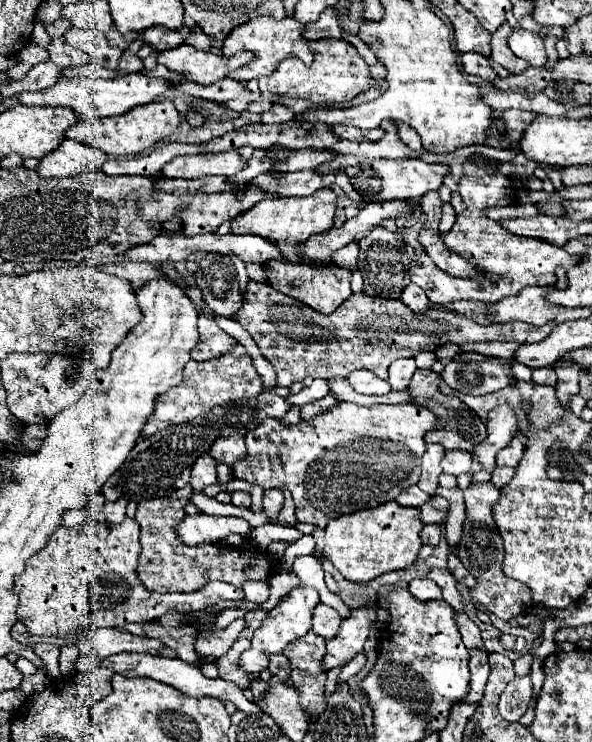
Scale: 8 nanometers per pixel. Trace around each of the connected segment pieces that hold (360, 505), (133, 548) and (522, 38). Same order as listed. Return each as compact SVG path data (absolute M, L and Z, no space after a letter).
M339 403L335 409L325 411L311 421L301 421L293 427L283 427L281 421L263 421L257 429L245 435L247 457L239 465L233 465L233 475L251 483L259 483L263 489L287 485L293 493L297 521L325 527L327 519L355 513L367 507L379 507L395 501L397 495L417 485L421 477L421 457L425 453L425 433L441 429L441 421L429 409L417 405L371 405L361 407L355 403Z
M125 517L125 521L119 523L119 525L113 525L113 523L107 523L107 521L105 521L105 523L99 523L99 521L95 521L95 519L85 521L85 523L77 525L77 527L65 527L65 525L61 525L61 527L53 533L53 537L49 539L49 545L47 545L41 553L35 553L35 555L27 561L27 571L15 577L15 591L19 593L17 619L19 619L21 623L27 625L27 629L29 629L31 635L69 637L69 635L73 635L73 633L77 633L77 631L83 631L83 629L123 627L123 625L127 625L127 623L143 623L143 621L151 621L151 619L163 617L163 615L167 615L167 613L171 613L171 611L177 611L177 613L195 613L195 611L207 609L207 607L217 605L217 603L221 603L221 605L229 605L229 603L239 603L239 601L243 599L243 591L241 591L241 589L233 589L233 585L223 583L223 581L211 581L209 585L205 585L205 589L201 589L201 591L197 591L197 593L151 593L151 591L147 591L147 589L143 587L143 583L141 583L139 575L137 575L137 559L139 559L139 553L141 553L141 543L139 543L139 525L137 525L135 519Z
M513 29L507 43L517 57L529 61L533 67L543 67L547 63L547 55L545 55L545 49L543 49L543 39L535 31Z

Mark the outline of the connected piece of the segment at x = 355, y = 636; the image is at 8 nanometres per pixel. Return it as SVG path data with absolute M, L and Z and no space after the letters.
M379 605L361 607L351 611L351 615L341 623L341 633L333 641L327 641L327 653L321 661L325 671L335 667L345 667L357 653L363 651L369 629L375 621L375 611Z

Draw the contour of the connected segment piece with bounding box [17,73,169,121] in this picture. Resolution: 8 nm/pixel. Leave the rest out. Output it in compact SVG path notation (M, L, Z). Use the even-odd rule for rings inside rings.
M129 73L129 75L125 75L121 79L113 79L113 81L89 79L89 77L71 77L71 79L61 77L53 87L49 87L45 91L35 91L35 93L19 93L17 99L23 105L61 105L61 107L69 107L77 113L79 119L93 121L93 119L101 119L101 117L113 117L113 115L119 115L119 113L127 113L133 107L151 103L157 97L161 97L167 89L169 89L169 81L149 79L149 77L139 75L139 73Z

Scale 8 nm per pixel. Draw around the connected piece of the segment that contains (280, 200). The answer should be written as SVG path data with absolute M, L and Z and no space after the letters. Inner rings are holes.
M321 189L309 197L277 197L277 199L261 201L261 205L255 205L255 209L249 209L249 213L241 213L241 217L235 217L231 221L231 233L265 237L279 247L279 253L283 255L285 261L317 267L315 261L303 257L295 247L299 243L305 243L311 235L325 233L333 227L335 201L337 201L337 195L331 189Z

